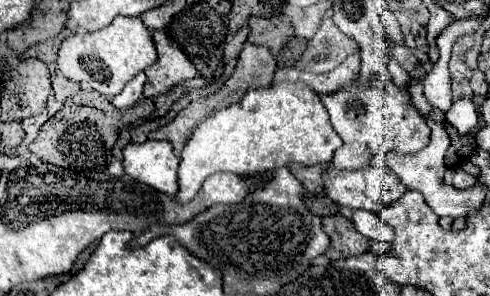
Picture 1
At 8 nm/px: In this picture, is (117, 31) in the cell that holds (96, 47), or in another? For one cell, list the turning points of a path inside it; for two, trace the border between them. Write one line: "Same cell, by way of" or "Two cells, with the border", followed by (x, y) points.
Same cell, by way of (111, 47)

